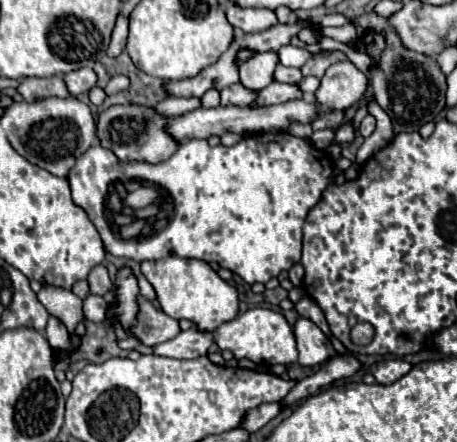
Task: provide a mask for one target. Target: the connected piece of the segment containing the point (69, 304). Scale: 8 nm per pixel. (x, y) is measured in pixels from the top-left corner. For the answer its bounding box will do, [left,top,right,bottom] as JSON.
[38,284,82,332]

